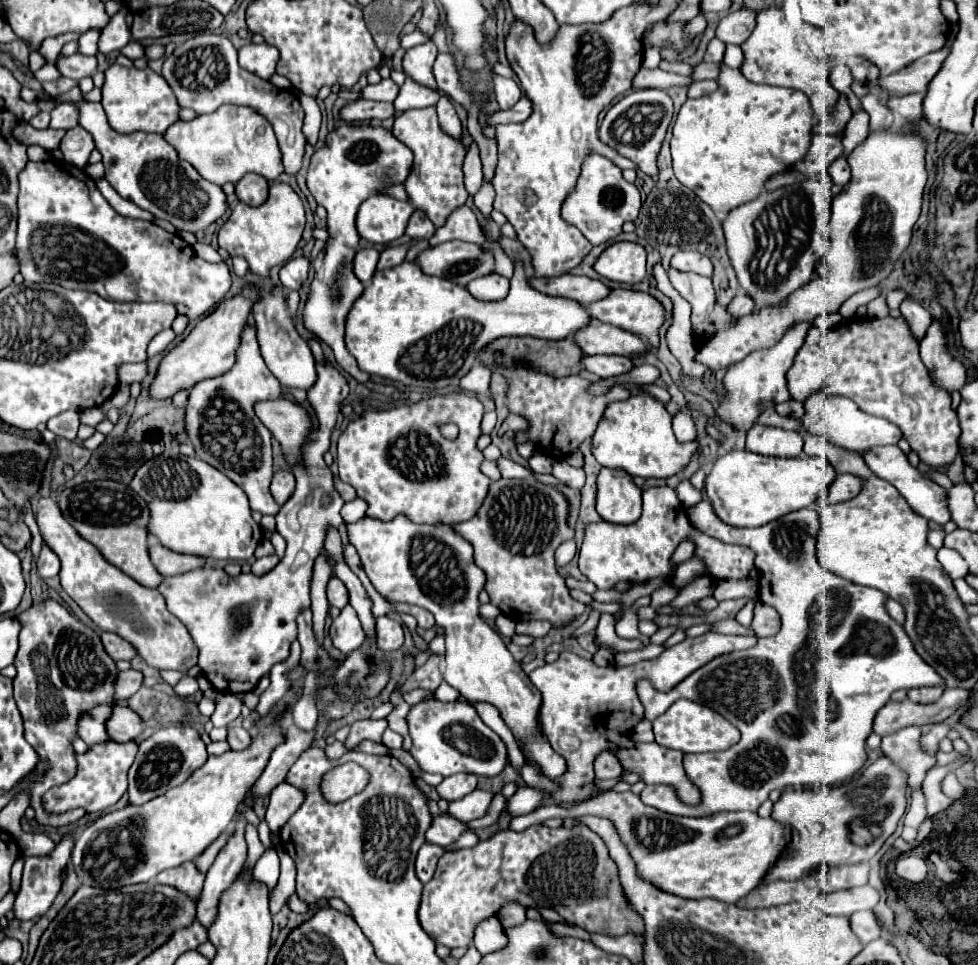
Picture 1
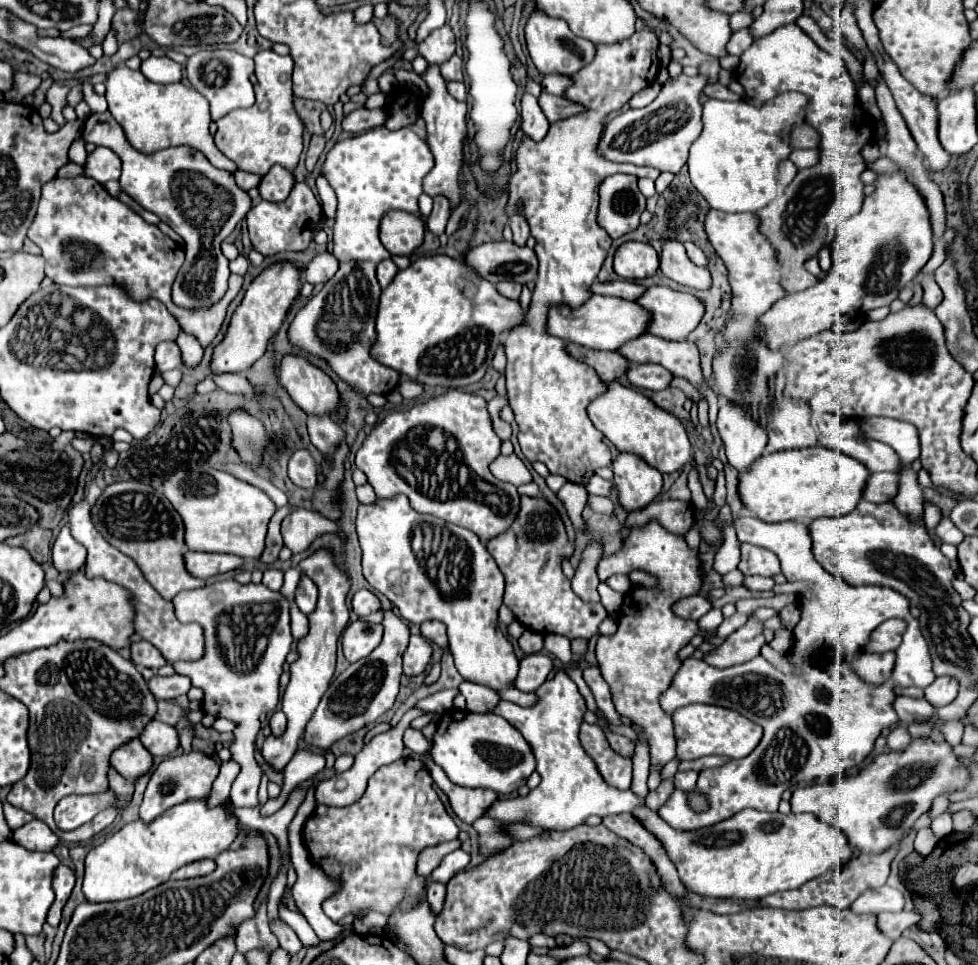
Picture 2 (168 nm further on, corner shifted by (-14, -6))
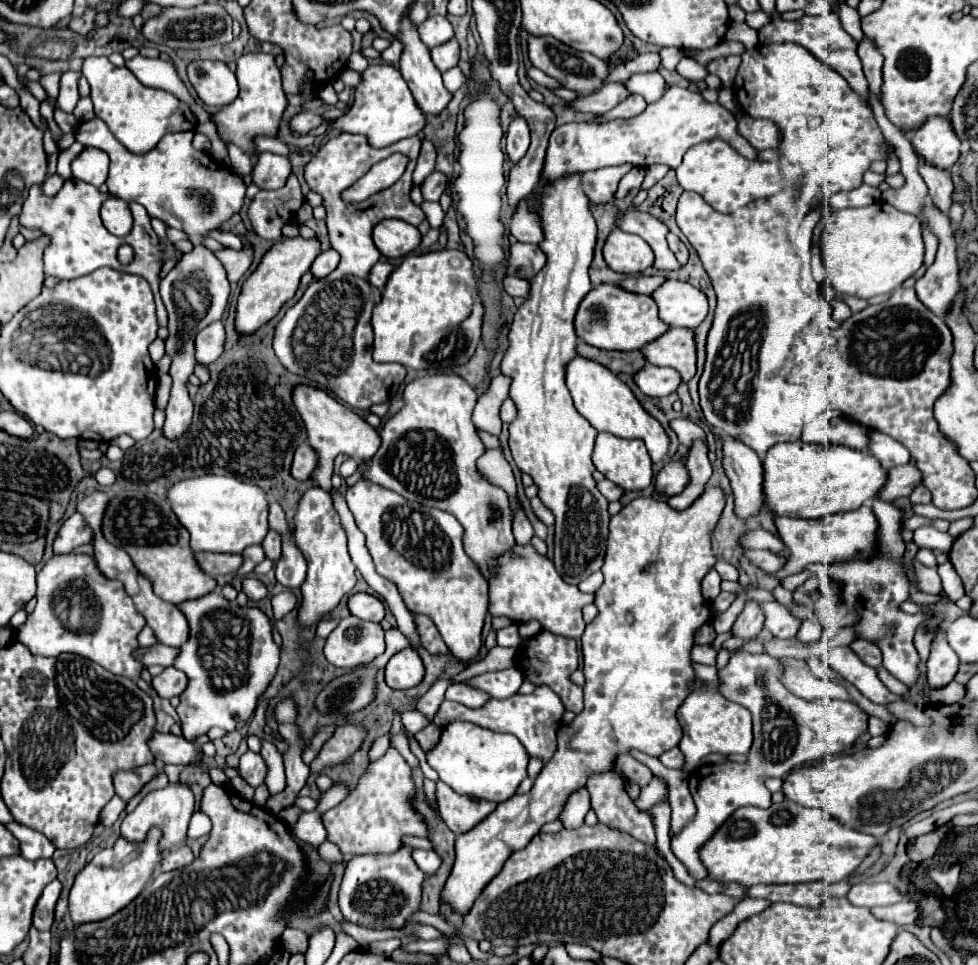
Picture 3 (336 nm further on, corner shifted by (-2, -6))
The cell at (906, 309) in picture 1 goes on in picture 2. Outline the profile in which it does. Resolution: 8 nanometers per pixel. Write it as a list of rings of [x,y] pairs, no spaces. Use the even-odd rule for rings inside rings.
[[[927,275],[927,277],[923,277],[921,287],[923,287],[923,305],[925,305],[927,309],[935,309],[935,307],[943,301],[943,293],[941,293],[939,285],[935,283],[933,277]]]

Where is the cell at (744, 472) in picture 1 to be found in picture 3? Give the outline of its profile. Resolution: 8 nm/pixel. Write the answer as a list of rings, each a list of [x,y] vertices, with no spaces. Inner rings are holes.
[[[779,443],[767,451],[767,457],[763,461],[765,469],[765,503],[775,515],[787,515],[787,517],[801,517],[801,519],[813,519],[813,517],[827,517],[841,511],[853,511],[859,509],[865,501],[875,499],[881,491],[881,487],[887,481],[887,469],[881,467],[879,459],[855,451],[851,447],[843,445],[823,445],[823,443]]]

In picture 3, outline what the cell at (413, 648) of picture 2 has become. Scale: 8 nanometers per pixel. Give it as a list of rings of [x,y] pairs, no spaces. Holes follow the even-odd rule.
[[[411,647],[399,651],[385,667],[385,683],[391,689],[399,691],[417,687],[423,681],[423,675],[425,675],[423,661]]]

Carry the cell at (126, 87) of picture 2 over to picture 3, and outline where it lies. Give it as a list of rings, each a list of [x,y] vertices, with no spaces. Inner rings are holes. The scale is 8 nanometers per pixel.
[[[85,57],[81,73],[89,81],[95,115],[103,119],[115,139],[121,141],[133,153],[151,151],[165,133],[197,127],[197,119],[193,117],[187,103],[179,101],[173,93],[167,93],[163,89],[145,87],[127,67],[113,67],[107,57]]]

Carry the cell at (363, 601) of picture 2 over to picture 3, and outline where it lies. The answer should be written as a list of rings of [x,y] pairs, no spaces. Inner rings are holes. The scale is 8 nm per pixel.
[[[357,593],[349,597],[349,609],[351,615],[363,619],[363,621],[381,621],[385,617],[385,605],[381,599],[369,593]]]

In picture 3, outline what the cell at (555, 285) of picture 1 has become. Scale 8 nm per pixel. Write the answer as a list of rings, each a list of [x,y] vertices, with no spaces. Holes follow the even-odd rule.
[[[633,275],[633,277],[625,279],[625,281],[621,281],[619,285],[623,289],[627,289],[627,291],[633,291],[633,293],[649,293],[651,295],[665,281],[667,281],[667,277],[663,277],[663,275],[651,275],[651,277],[647,277],[647,275]]]

